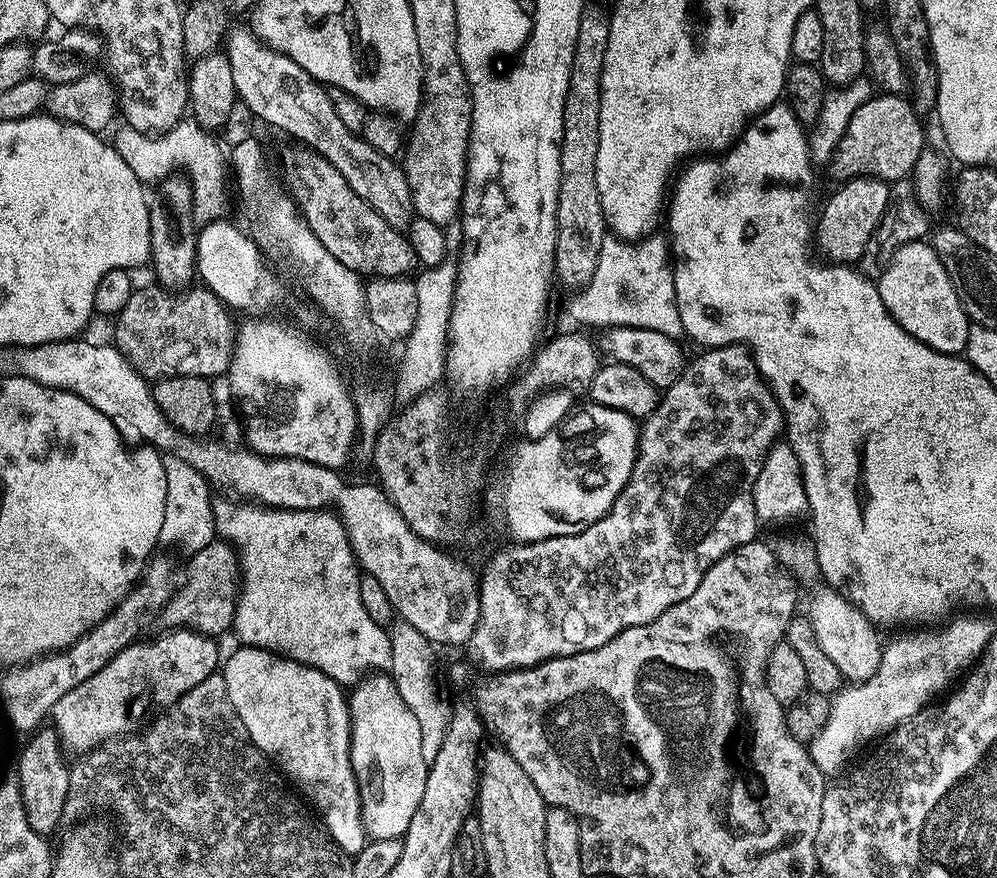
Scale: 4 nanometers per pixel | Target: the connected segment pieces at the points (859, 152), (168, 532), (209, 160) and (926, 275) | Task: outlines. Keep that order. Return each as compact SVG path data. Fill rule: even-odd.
M874 94L850 118L850 126L836 146L830 169L837 181L856 176L876 176L879 180L895 182L911 173L918 157L926 150L924 128L911 103L900 94Z
M164 456L166 470L166 514L162 514L162 534L159 547L173 548L181 552L184 558L192 556L198 550L210 546L217 539L218 533L214 522L212 501L214 493L210 489L210 481L190 462L182 462L177 456Z
M179 120L169 132L149 134L127 126L120 126L114 139L114 147L126 161L126 166L145 186L155 186L176 173L183 173L192 185L192 216L197 225L213 224L225 219L228 212L228 184L230 188L230 168L226 163L226 152L220 149L209 129L203 128L196 120Z
M915 240L904 244L886 261L883 272L878 277L880 297L886 306L886 310L915 340L930 346L935 352L950 352L960 354L967 346L967 332L970 325L968 315L964 312L962 302L946 274L946 266L938 258L938 254L932 249L931 243L924 240Z

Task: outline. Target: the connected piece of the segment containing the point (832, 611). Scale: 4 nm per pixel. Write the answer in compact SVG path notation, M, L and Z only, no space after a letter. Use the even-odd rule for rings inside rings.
M823 591L812 600L810 619L814 626L814 636L818 638L822 650L833 660L834 666L838 666L845 681L852 684L866 682L866 678L871 678L874 670L881 668L884 663L885 645L880 644L881 633L877 625L870 623L866 614L854 607L841 592Z

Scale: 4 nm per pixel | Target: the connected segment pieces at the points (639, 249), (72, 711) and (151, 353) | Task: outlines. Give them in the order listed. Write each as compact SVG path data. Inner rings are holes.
M653 234L645 239L629 242L619 238L605 238L602 250L598 254L598 266L594 270L594 278L581 289L568 304L568 312L585 329L601 328L649 328L658 330L667 336L677 338L684 336L684 327L680 310L676 305L674 290L674 264L670 259L670 244L660 234Z
M168 630L157 640L152 640L149 644L133 642L127 648L122 649L98 674L90 674L82 686L74 686L70 694L58 698L54 702L50 713L51 727L56 729L56 737L60 740L61 749L65 753L76 752L83 754L91 752L92 749L100 747L106 740L114 740L133 731L132 724L136 724L144 716L144 711L151 704L164 704L160 706L171 706L178 698L182 698L202 678L210 678L212 672L217 671L222 664L222 652L215 639L211 636L204 636L201 632L191 630Z
M193 286L183 294L151 287L137 287L132 291L130 302L114 317L116 349L132 363L133 370L149 382L165 376L223 377L232 364L238 331L228 317L226 305L203 286Z

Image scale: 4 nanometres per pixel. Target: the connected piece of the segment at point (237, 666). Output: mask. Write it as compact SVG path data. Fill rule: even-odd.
M240 646L237 652L232 652L229 656L227 653L222 671L226 678L226 694L238 718L242 718L254 746L258 746L258 750L262 750L262 754L293 785L300 784L299 791L303 799L314 809L315 815L330 834L330 838L334 838L337 846L349 858L357 856L365 846L366 829L362 822L356 772L352 769L350 758L351 721L345 689L326 674L322 674L322 670L299 664L297 660L269 652L266 648L253 646Z

